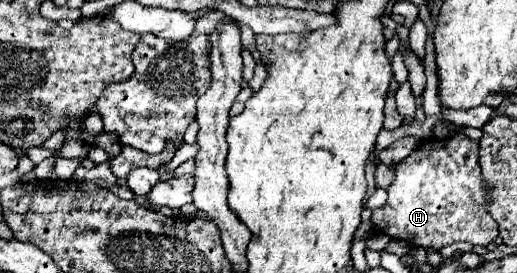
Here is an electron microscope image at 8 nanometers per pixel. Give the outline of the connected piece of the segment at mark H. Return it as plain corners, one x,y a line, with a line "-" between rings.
463,132
451,138
441,138
441,140
431,138
423,142
419,150
411,152
409,158
405,158
395,166
395,182
387,188
389,198
385,206
373,210
371,222
375,224
375,228
383,234
389,234
395,240
437,250
453,242
469,242
473,246
483,246
483,248
491,244
497,238
499,230
487,210
489,198
485,196
485,184
481,184
481,166
477,164
477,152
479,152
479,142
467,138

